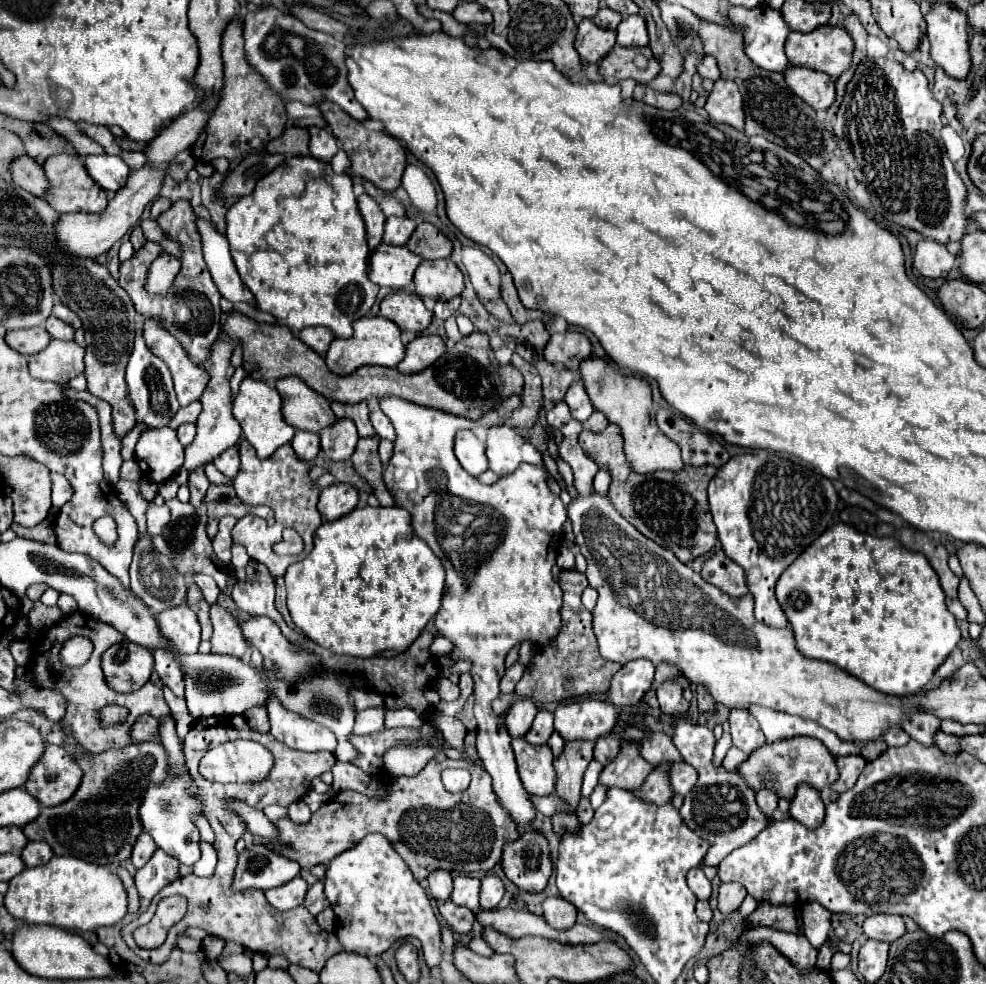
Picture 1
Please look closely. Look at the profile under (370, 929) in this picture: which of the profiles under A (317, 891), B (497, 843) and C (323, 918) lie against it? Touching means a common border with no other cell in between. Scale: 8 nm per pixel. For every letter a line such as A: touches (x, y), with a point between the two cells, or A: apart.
A: touches (325, 894)
B: touches (391, 845)
C: touches (335, 917)

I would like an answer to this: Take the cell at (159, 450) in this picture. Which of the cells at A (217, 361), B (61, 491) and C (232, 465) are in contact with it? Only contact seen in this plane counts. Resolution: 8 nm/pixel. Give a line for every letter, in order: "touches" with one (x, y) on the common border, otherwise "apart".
A: touches (184, 457)
B: apart
C: apart

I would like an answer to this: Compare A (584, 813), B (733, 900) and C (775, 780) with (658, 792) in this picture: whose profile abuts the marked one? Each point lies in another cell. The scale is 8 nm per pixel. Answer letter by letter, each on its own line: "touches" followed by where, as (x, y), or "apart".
A: apart
B: apart
C: apart

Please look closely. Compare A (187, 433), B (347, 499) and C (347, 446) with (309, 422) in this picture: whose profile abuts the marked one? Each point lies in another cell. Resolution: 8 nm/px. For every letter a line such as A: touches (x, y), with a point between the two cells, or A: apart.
A: apart
B: apart
C: touches (328, 426)

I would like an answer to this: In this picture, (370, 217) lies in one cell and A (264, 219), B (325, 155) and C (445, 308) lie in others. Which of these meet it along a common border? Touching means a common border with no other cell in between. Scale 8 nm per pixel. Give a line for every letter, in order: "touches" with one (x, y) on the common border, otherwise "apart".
A: touches (364, 224)
B: apart
C: apart

